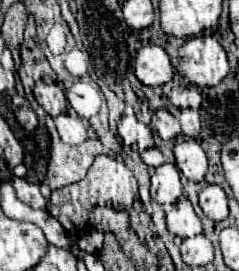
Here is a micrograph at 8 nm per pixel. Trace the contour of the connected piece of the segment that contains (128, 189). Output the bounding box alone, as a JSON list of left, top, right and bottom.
[49,156,138,230]

